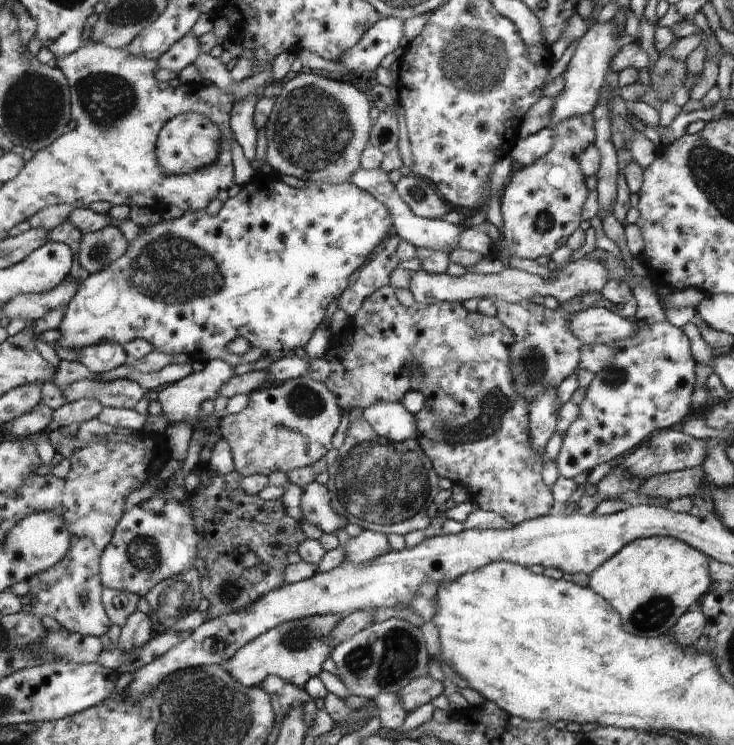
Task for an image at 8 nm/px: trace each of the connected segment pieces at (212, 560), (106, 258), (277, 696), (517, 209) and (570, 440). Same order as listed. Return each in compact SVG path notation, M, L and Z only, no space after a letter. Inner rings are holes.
M206 467L200 472L198 490L187 495L185 502L198 524L204 524L206 534L210 534L204 544L200 542L196 558L202 597L210 602L205 613L207 618L217 619L222 614L242 612L246 606L284 586L284 572L288 566L286 554L296 552L296 548L307 539L304 528L286 513L282 498L265 501L257 495L247 494L240 487L242 478L242 474L236 471L228 476L218 476ZM248 552L256 554L256 564L249 569L240 564L240 558L243 559Z
M105 226L80 238L78 260L89 274L106 270L118 258L124 256L128 243L118 227Z
M278 676L266 677L260 686L270 695L273 709L278 711L278 721L282 723L288 710L294 708L294 704L300 704L302 714L304 714L304 722L308 723L308 728L314 724L316 715L313 702L304 688L298 688L290 682L284 682Z
M576 114L562 122L553 125L554 146L546 152L543 158L530 164L530 166L516 167L508 178L508 184L503 188L501 196L501 214L503 227L500 235L503 238L497 256L504 264L510 262L512 257L538 260L538 258L554 258L578 230L582 230L582 218L586 218L586 202L590 202L590 178L582 174L581 163L578 162L580 154L589 146L594 145L597 138L596 122L592 114Z
M642 320L637 323L638 330L634 336L626 340L616 340L612 344L616 352L610 366L606 366L602 372L595 374L594 379L586 388L585 398L578 404L578 418L572 422L563 436L562 447L555 460L562 477L580 480L591 473L596 466L626 455L626 452L636 448L654 430L660 432L660 430L674 428L690 412L692 392L697 386L697 366L690 352L688 336L682 329L676 328L668 321L648 324Z

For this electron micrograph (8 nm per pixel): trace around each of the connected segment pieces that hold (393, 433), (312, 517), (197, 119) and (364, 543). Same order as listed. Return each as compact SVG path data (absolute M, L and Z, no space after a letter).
M375 402L363 410L363 417L382 438L402 442L416 435L416 420L401 402Z
M317 481L309 482L302 489L300 510L302 519L318 526L323 533L335 533L342 524L342 518L330 508L326 485L320 486Z
M198 113L174 115L161 129L156 151L162 174L166 176L188 174L217 160L221 154L221 131L214 122L204 118L204 115Z
M366 526L361 527L364 529L362 534L351 537L346 546L343 546L346 560L352 564L368 564L374 558L388 553L391 548L384 532L378 533L378 530L370 531Z

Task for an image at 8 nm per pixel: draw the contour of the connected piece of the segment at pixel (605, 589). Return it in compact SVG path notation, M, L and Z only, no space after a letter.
M655 536L629 542L590 574L589 587L610 602L614 610L620 610L626 626L630 626L634 634L660 636L677 624L690 604L708 592L710 575L708 558L702 551L672 536Z

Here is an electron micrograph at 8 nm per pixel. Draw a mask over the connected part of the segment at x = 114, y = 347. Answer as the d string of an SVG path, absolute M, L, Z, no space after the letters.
M100 341L100 344L78 348L79 363L84 365L94 376L104 374L118 366L126 364L129 360L121 344Z

